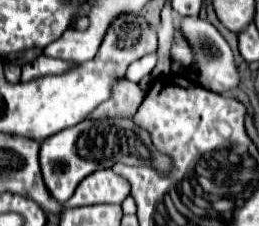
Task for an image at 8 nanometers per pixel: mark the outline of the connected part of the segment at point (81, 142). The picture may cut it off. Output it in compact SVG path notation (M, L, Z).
M113 118L113 120L97 120L97 122L83 120L81 124L73 128L61 130L57 136L49 136L49 140L45 140L45 144L41 144L41 150L39 150L43 182L49 194L57 202L69 200L77 184L85 176L101 168L111 168L119 160L123 160L125 164L155 168L163 176L169 176L173 168L173 162L169 160L169 156L157 152L155 146L151 144L149 134L145 130L139 130L131 118Z

